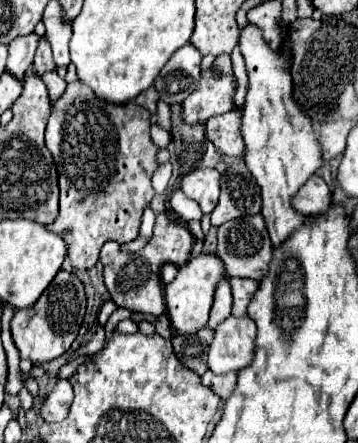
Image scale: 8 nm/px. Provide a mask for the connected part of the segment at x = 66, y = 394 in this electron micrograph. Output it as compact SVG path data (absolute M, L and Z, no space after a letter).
M59 380L55 384L55 388L51 390L51 394L47 394L45 400L41 402L39 416L45 422L65 420L65 416L69 412L69 406L71 406L71 398L73 398L73 386L69 384L69 380Z

